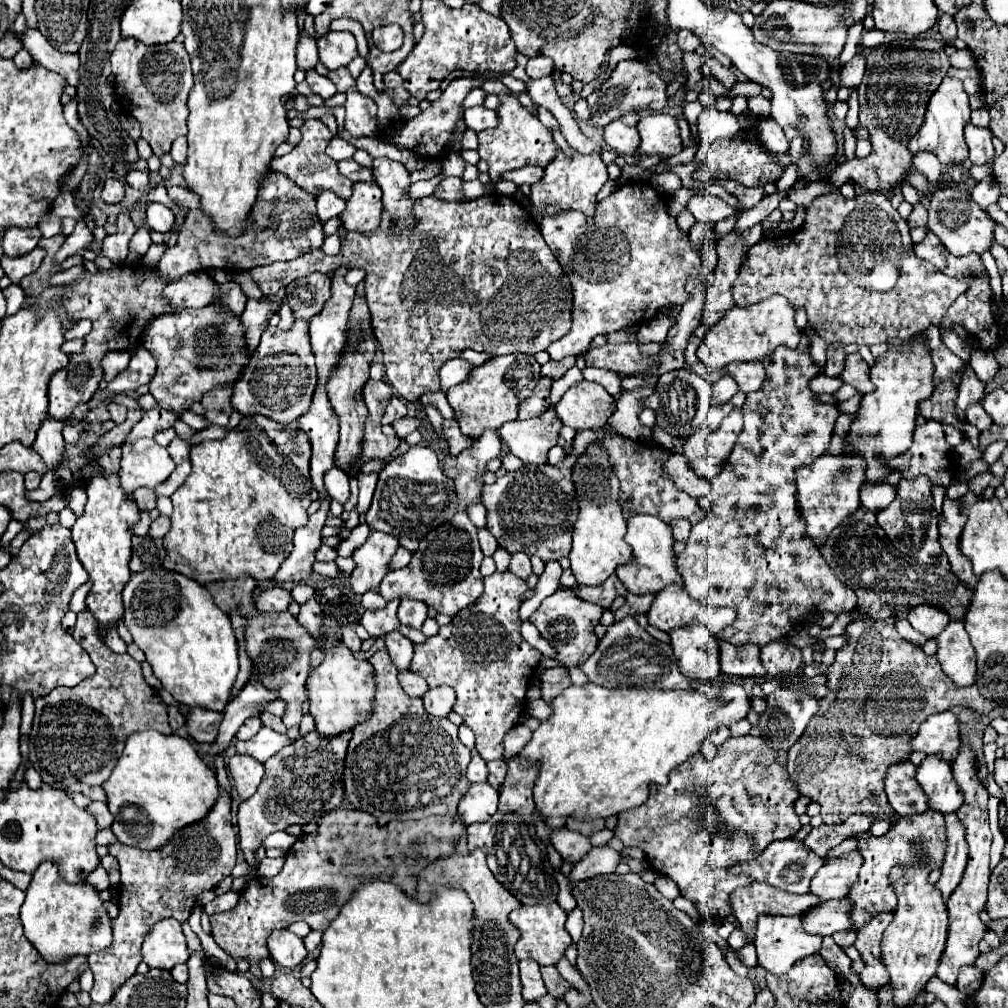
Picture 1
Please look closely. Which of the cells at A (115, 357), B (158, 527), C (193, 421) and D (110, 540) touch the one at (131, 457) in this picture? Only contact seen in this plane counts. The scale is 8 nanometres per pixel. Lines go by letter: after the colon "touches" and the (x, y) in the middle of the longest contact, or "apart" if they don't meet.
A: apart
B: apart
C: apart
D: touches (120, 484)

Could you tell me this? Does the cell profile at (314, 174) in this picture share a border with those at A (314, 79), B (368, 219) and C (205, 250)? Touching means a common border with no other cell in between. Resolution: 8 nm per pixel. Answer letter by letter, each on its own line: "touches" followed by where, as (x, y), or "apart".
A: apart
B: touches (351, 191)
C: touches (293, 181)

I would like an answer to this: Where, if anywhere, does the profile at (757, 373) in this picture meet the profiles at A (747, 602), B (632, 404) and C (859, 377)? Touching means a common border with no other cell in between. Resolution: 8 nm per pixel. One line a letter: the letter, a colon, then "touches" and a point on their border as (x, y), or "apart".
A: touches (762, 381)
B: apart
C: apart

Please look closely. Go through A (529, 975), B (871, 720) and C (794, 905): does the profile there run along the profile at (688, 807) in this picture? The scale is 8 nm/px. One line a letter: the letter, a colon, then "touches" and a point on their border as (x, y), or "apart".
A: apart
B: touches (789, 775)
C: touches (729, 903)

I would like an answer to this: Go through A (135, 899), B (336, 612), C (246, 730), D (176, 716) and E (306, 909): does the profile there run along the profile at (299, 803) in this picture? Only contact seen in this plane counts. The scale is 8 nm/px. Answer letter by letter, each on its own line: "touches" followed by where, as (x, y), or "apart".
A: touches (236, 836)
B: touches (331, 736)
C: apart
D: apart
E: touches (328, 813)

